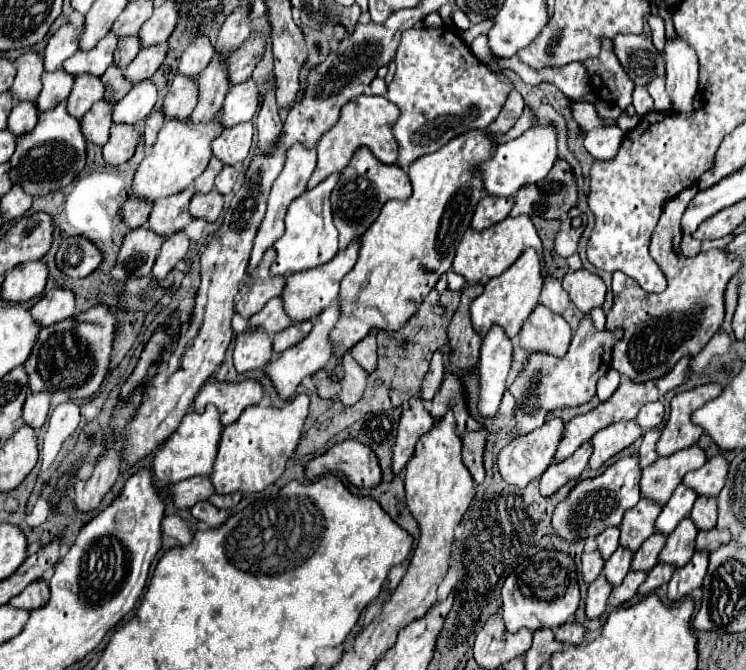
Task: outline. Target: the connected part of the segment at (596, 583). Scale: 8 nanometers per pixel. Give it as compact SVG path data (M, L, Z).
M599 576L597 580L593 580L593 584L589 584L587 606L585 606L587 618L599 618L605 612L607 598L609 598L611 590L613 590L613 586L603 576Z

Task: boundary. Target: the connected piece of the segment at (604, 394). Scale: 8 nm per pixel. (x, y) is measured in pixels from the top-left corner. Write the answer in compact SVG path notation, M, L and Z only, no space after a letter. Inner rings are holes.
M609 370L599 382L597 382L597 398L603 402L603 400L607 400L615 390L617 390L617 386L619 386L619 374L617 372L613 372L613 370Z

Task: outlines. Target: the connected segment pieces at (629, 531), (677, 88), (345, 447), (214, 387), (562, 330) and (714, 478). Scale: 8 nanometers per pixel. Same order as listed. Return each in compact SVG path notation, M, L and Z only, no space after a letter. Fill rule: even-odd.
M641 498L635 508L625 512L621 522L621 546L635 552L655 532L655 520L659 512L661 506L649 498Z
M675 34L665 42L665 72L667 72L667 94L673 100L675 112L691 114L691 102L697 94L697 54L689 48L689 42Z
M343 440L305 464L307 480L315 480L325 472L341 472L359 488L373 488L381 482L381 470L375 454L355 440Z
M245 380L239 384L233 382L211 382L205 384L193 400L193 410L201 414L207 404L213 404L219 410L221 424L233 424L241 412L253 404L259 404L263 388L255 380Z
M537 304L519 332L519 346L527 352L547 352L565 356L571 342L571 328L563 316Z
M719 454L711 460L707 460L699 470L689 472L683 478L683 484L693 488L699 496L717 496L725 484L727 466L729 466L727 458Z

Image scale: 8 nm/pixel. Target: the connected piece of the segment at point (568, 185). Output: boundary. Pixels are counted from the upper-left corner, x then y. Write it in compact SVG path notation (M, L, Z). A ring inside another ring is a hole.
M557 160L555 166L545 176L545 180L537 184L527 184L513 196L513 208L509 214L511 216L527 214L539 216L543 220L551 218L561 220L575 204L577 204L575 178L569 170L569 164Z

